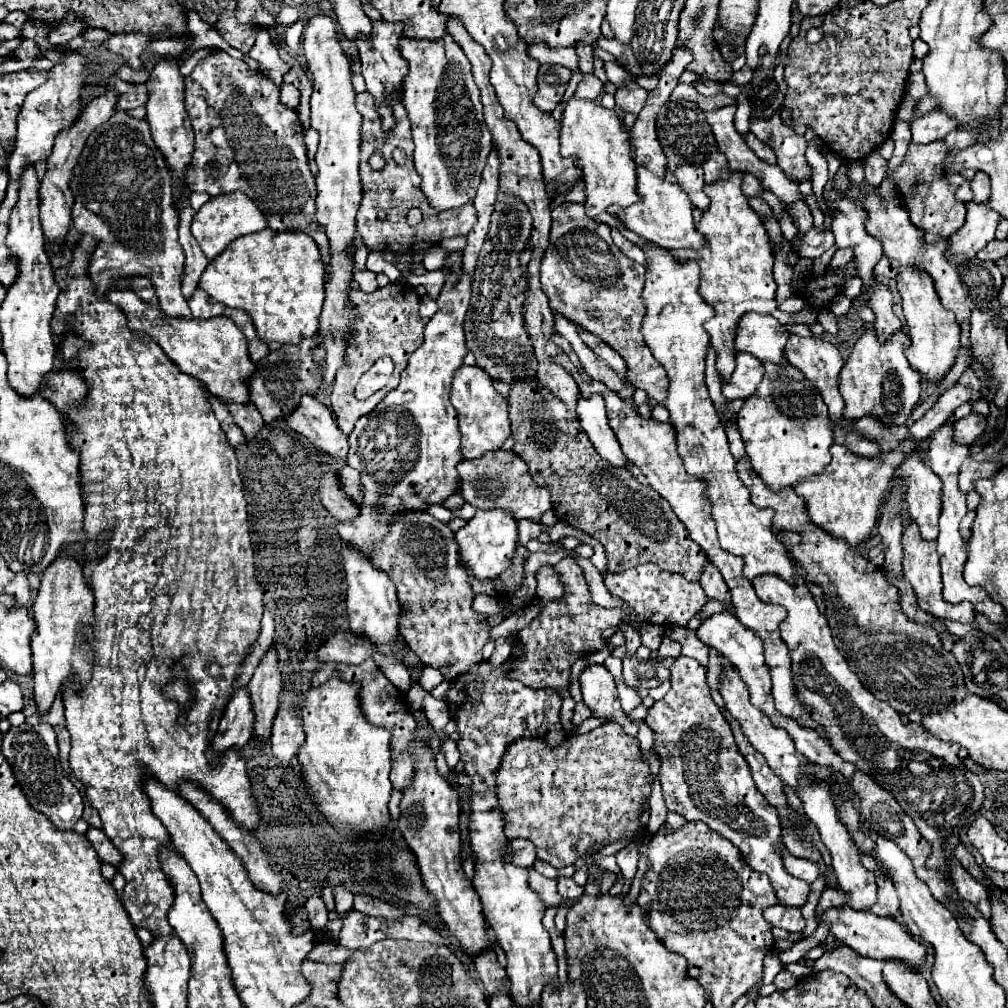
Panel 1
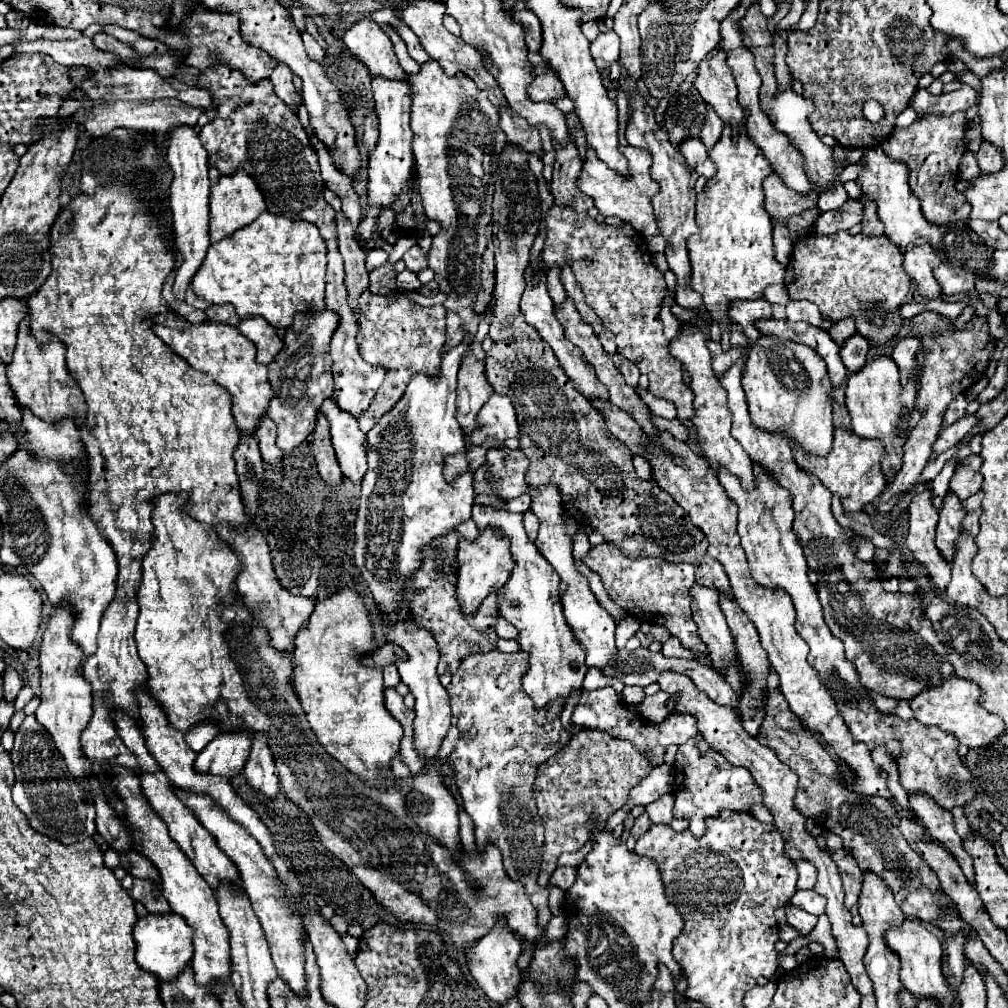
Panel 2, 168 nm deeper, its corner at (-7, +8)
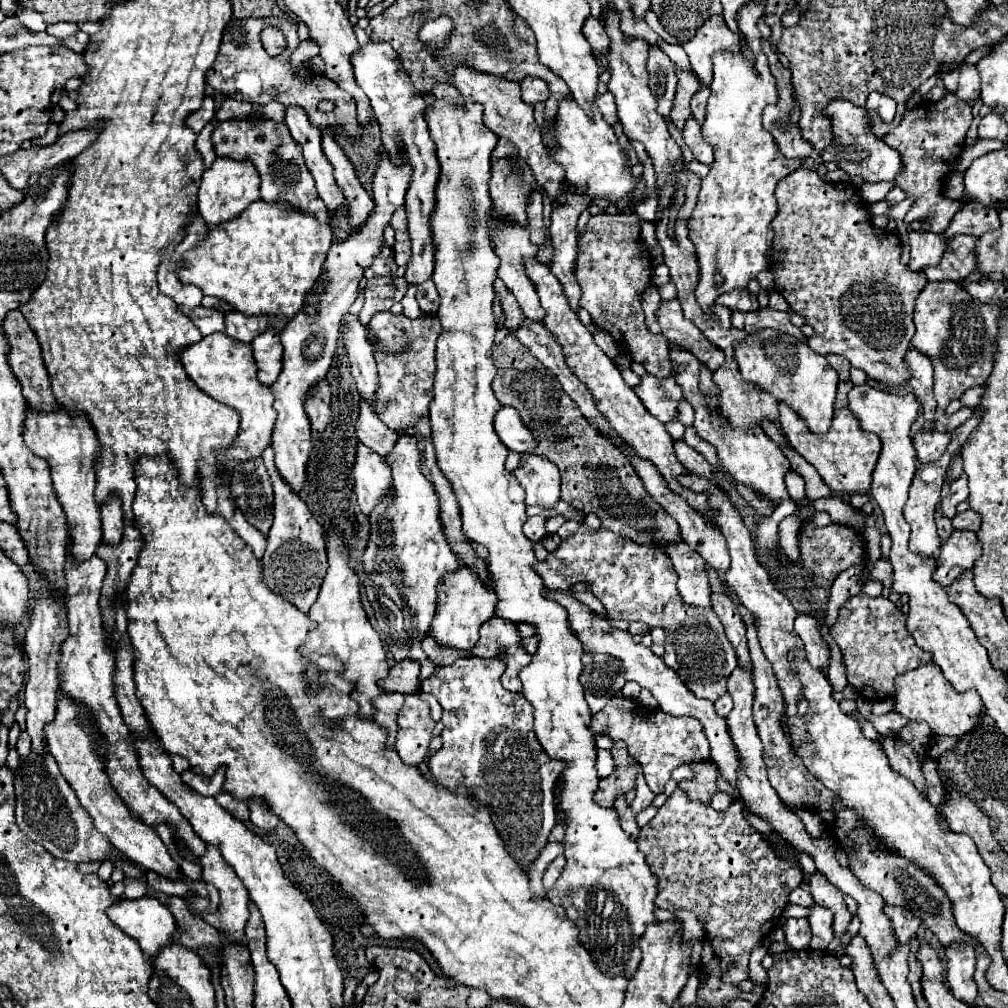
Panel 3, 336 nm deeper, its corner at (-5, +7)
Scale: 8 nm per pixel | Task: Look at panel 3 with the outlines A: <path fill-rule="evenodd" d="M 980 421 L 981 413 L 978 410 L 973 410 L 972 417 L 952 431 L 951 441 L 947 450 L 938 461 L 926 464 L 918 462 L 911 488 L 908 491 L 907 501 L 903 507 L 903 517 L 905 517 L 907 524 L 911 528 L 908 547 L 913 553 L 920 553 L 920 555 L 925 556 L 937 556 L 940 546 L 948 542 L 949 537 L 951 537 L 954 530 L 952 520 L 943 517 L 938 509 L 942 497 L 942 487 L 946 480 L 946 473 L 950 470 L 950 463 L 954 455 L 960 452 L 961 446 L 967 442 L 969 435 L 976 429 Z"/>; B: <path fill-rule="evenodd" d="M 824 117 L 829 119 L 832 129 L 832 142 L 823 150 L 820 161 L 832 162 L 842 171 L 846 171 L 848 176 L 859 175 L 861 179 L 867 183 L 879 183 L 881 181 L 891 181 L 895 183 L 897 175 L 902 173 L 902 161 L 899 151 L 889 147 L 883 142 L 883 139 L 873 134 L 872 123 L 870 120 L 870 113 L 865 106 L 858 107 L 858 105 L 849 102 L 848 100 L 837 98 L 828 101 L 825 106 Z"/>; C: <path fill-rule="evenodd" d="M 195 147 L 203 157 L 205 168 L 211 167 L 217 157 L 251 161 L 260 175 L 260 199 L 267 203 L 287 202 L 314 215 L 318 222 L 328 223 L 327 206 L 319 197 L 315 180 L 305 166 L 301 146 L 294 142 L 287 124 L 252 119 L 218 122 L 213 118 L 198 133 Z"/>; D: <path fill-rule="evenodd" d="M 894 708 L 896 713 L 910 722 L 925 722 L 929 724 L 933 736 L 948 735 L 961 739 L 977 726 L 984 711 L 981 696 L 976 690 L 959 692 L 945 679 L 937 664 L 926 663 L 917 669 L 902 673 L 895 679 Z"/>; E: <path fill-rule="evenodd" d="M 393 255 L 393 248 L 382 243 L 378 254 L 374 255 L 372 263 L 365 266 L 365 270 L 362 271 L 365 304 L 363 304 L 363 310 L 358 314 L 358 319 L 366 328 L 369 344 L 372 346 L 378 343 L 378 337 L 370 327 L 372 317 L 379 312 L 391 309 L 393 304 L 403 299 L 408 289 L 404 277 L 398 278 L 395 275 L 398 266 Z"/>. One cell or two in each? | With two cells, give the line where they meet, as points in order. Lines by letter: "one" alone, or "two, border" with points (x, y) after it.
A: two, border (937, 508), (934, 513), (934, 523), (940, 545)
B: one
C: two, border (218, 122), (211, 136), (214, 152), (218, 156)
D: one
E: one

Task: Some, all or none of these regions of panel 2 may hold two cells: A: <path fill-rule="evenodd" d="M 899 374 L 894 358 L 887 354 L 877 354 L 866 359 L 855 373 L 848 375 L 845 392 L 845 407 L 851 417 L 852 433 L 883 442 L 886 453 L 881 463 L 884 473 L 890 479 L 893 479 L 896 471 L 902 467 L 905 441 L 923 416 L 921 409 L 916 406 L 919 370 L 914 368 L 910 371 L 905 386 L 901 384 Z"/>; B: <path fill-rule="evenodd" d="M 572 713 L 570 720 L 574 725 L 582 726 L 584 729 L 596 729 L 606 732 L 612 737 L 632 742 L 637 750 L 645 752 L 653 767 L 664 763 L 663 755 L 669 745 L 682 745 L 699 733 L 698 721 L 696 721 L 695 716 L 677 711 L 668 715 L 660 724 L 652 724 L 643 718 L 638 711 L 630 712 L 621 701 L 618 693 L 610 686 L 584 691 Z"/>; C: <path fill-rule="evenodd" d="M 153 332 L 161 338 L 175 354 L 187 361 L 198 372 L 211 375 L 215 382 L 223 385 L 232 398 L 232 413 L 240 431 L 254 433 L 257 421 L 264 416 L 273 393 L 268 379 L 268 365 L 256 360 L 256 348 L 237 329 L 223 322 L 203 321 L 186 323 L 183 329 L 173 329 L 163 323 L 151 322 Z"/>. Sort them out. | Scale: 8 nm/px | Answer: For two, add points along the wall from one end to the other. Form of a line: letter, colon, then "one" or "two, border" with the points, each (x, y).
A: one
B: one
C: one

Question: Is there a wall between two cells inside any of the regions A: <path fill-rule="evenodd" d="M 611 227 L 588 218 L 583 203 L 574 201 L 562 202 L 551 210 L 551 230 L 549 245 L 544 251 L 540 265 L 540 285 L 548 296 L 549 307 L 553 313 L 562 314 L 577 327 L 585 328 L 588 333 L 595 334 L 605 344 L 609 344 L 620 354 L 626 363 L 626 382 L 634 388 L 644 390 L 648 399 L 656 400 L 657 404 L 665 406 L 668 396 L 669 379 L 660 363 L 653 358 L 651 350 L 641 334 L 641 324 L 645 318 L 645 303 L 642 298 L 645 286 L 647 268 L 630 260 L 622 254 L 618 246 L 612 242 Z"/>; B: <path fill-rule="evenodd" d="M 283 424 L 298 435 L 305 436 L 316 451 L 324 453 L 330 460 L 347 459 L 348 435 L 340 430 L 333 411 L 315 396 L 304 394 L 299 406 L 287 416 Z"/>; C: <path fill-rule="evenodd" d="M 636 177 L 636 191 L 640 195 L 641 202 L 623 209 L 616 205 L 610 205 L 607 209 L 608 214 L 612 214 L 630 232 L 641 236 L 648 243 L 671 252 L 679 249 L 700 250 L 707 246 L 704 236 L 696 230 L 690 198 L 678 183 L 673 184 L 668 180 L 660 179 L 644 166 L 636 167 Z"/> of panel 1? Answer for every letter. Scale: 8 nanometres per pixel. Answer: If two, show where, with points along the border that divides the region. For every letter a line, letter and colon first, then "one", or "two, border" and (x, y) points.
A: one
B: one
C: one

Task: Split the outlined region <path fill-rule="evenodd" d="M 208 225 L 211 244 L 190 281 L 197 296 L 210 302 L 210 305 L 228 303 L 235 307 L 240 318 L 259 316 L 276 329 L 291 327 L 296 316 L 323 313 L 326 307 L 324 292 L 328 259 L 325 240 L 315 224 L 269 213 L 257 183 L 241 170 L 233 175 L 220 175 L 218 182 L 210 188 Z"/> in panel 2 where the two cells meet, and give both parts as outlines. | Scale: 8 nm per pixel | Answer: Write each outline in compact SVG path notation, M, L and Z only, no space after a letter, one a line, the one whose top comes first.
M241 170L233 175L220 175L218 182L210 188L208 225L211 244L216 244L235 230L251 224L266 211L265 197L257 183L245 171Z
M262 212L257 220L239 228L216 244L210 244L199 270L190 281L197 296L210 305L228 303L240 318L259 316L273 328L289 328L296 316L314 316L326 307L325 268L328 262L325 240L315 224L306 220L290 220L278 214Z

